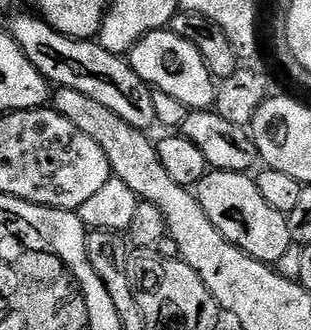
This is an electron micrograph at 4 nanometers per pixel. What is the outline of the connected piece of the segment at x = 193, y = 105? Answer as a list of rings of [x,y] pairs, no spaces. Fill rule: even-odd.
[[[168,28],[156,29],[148,33],[134,49],[129,50],[127,60],[135,74],[146,82],[153,91],[163,91],[179,99],[179,103],[188,109],[213,109],[217,103],[218,82],[213,72],[203,63],[203,55],[199,55],[195,43],[187,43],[179,35],[170,33]]]

